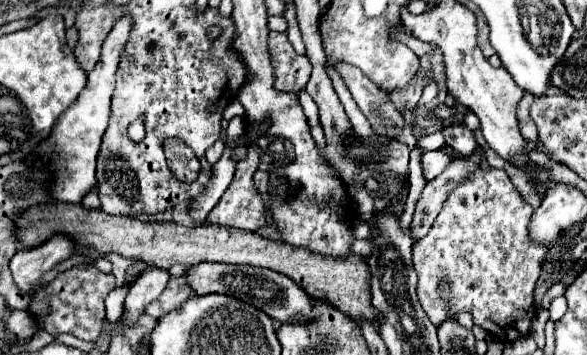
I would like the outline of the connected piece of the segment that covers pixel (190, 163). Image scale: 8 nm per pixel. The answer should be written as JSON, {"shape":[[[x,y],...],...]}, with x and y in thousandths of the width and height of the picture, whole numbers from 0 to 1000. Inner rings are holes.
{"shape":[[[286,389],[279,400],[279,428],[283,428],[290,485],[307,513],[330,513],[330,501],[337,501],[341,456],[337,456],[334,434],[313,406],[313,394]]]}

